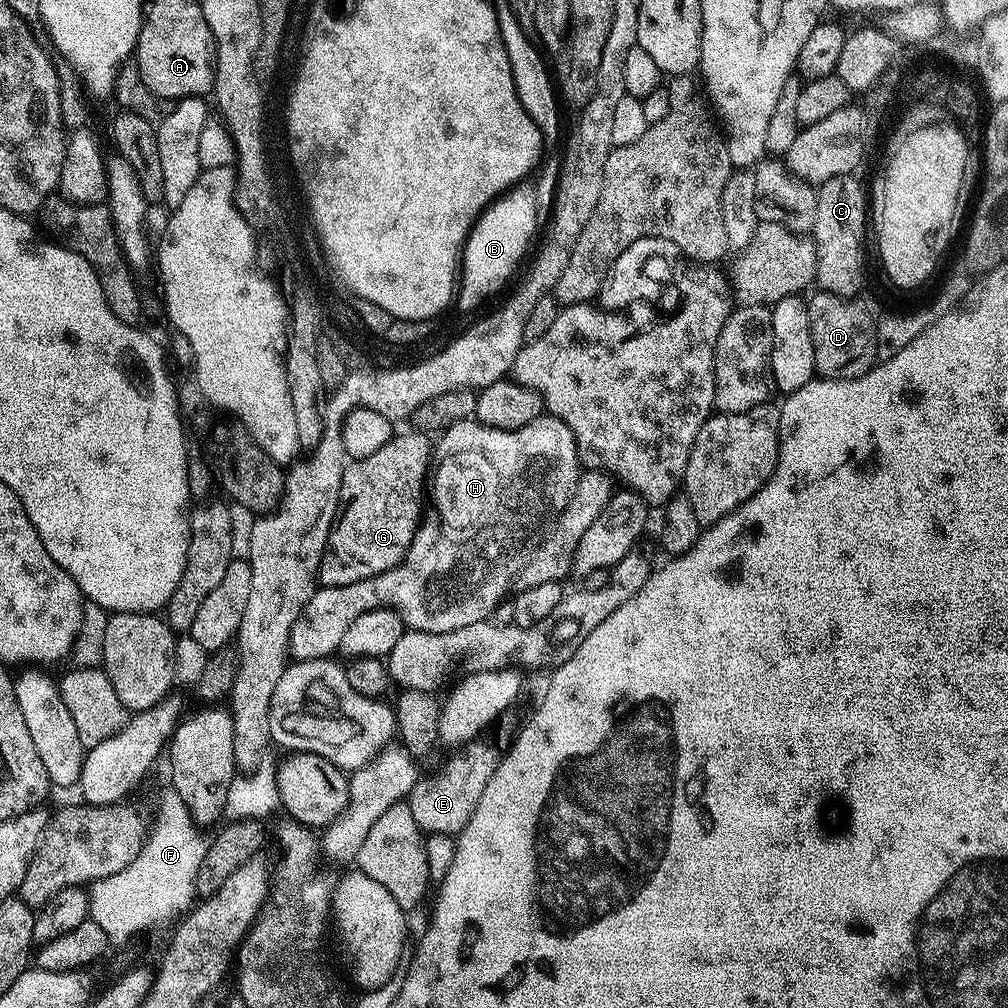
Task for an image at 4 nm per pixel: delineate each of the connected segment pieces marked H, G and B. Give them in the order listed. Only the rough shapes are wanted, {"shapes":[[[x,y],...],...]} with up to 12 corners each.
{"shapes":[[[541,414],[509,432],[463,420],[439,440],[430,508],[454,526],[559,513],[582,475]],[[415,430],[345,463],[318,580],[404,561],[432,448]],[[518,192],[476,228],[459,307],[492,296],[536,232],[538,194]]]}

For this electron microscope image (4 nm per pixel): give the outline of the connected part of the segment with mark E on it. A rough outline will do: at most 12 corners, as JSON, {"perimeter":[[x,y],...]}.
{"perimeter":[[469,742],[406,802],[421,832],[459,833],[498,763]]}

